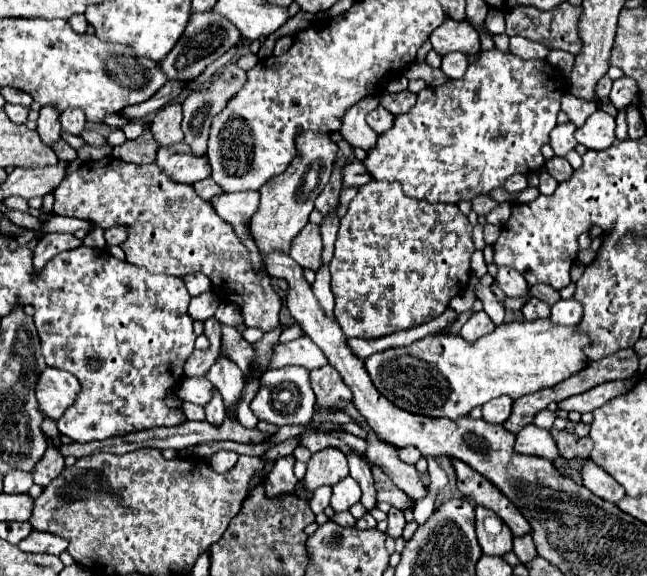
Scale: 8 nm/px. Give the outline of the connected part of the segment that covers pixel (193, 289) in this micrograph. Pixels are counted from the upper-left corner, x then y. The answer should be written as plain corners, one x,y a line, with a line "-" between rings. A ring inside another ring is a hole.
201,272
183,276
183,282
185,282
187,290
189,290
193,296
199,296
199,294
211,290
211,282
209,282
209,278
207,278
205,274
201,274

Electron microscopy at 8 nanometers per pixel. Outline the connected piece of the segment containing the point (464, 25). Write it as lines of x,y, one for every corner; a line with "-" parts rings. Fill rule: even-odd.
447,18
437,30
429,36
433,50
439,54
449,54
453,50
465,52
465,54
479,54
481,52
481,40
477,30
467,22
457,22

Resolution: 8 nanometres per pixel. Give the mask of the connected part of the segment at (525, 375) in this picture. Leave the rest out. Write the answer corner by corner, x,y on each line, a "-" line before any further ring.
523,320
501,324
491,334
479,338
477,342
467,342
459,334
443,334
443,332
425,336
405,348
389,348
371,354
365,360
365,368
375,388
395,406
413,414
425,414
433,418
447,416
451,420
457,420
461,416
467,416
475,406
493,400
495,396
509,394
513,400
517,400
521,396
551,388
561,380
569,378
571,374
583,368
579,366
579,362
583,362
585,358
583,346
587,346
587,342
589,338
585,334
579,334
573,326
555,326
549,320
533,320
533,322

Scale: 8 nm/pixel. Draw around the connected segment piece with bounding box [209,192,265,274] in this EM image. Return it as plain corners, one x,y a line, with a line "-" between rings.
223,192
219,196
213,196
211,206
215,208
215,212
233,226
235,234
243,240
243,244
249,250
251,256
251,264
255,266
255,274
263,274
265,272
265,264
261,258
259,248
255,246
255,240
249,232
249,222
253,218
253,214
259,208
259,192

